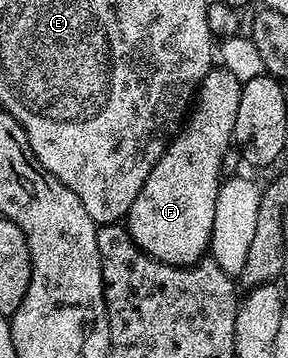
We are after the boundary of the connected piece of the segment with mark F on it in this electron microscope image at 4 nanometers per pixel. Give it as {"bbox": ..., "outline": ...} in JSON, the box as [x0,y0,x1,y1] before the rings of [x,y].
{"bbox":[127,68,242,266],"outline":[[[213,68],[203,77],[185,125],[168,142],[166,152],[149,172],[129,208],[127,233],[147,255],[167,266],[194,266],[212,245],[213,216],[221,185],[219,173],[227,149],[233,146],[242,91],[239,80],[227,69]]]}

